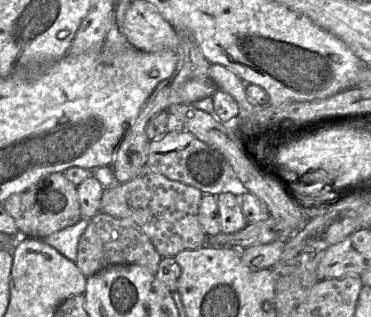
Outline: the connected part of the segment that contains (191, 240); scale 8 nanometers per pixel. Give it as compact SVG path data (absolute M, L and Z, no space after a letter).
M147 165L124 184L104 188L100 211L89 220L77 249L76 265L85 277L108 267L137 264L156 274L162 257L207 245L208 236L198 220L203 193L173 181Z

